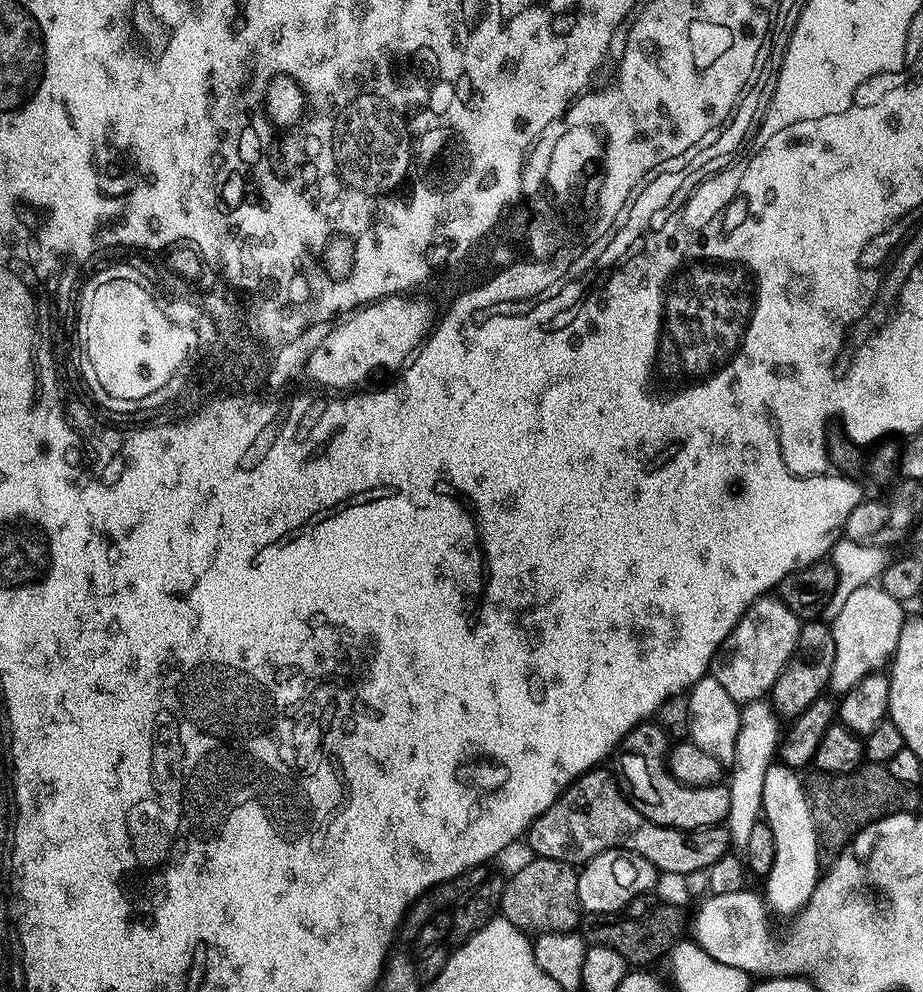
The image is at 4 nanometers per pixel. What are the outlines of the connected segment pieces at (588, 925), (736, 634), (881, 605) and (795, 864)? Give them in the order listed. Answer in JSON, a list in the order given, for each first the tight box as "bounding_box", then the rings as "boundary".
[{"bounding_box":[580,903,690,968],"boundary":[[[657,903],[645,918],[630,919],[627,916],[612,917],[605,913],[597,913],[594,916],[586,916],[581,919],[580,933],[585,943],[610,945],[632,968],[646,968],[656,960],[662,960],[673,946],[679,943],[686,926],[690,924],[690,918],[685,910],[676,904]]]},{"bounding_box":[710,594,801,706],"boundary":[[[772,594],[759,596],[720,644],[710,669],[711,676],[726,689],[726,694],[730,694],[736,704],[743,706],[765,699],[774,682],[778,682],[778,674],[782,674],[794,654],[801,623],[783,600]]]},{"bounding_box":[830,584,906,694],"boundary":[[[872,584],[854,590],[854,594],[846,598],[846,606],[842,606],[840,613],[830,622],[834,634],[831,691],[843,694],[858,686],[858,682],[862,682],[862,678],[866,678],[870,673],[881,671],[891,661],[896,654],[898,638],[902,634],[906,619],[904,608],[901,601],[890,598],[886,590]]]},{"bounding_box":[762,762,822,917],"boundary":[[[774,762],[766,770],[764,779],[763,819],[774,834],[774,866],[768,871],[766,883],[762,888],[766,904],[773,913],[791,917],[799,913],[810,894],[816,888],[816,882],[821,875],[822,857],[816,843],[816,827],[810,814],[808,794],[803,779],[799,780],[797,773],[783,764]]]}]

